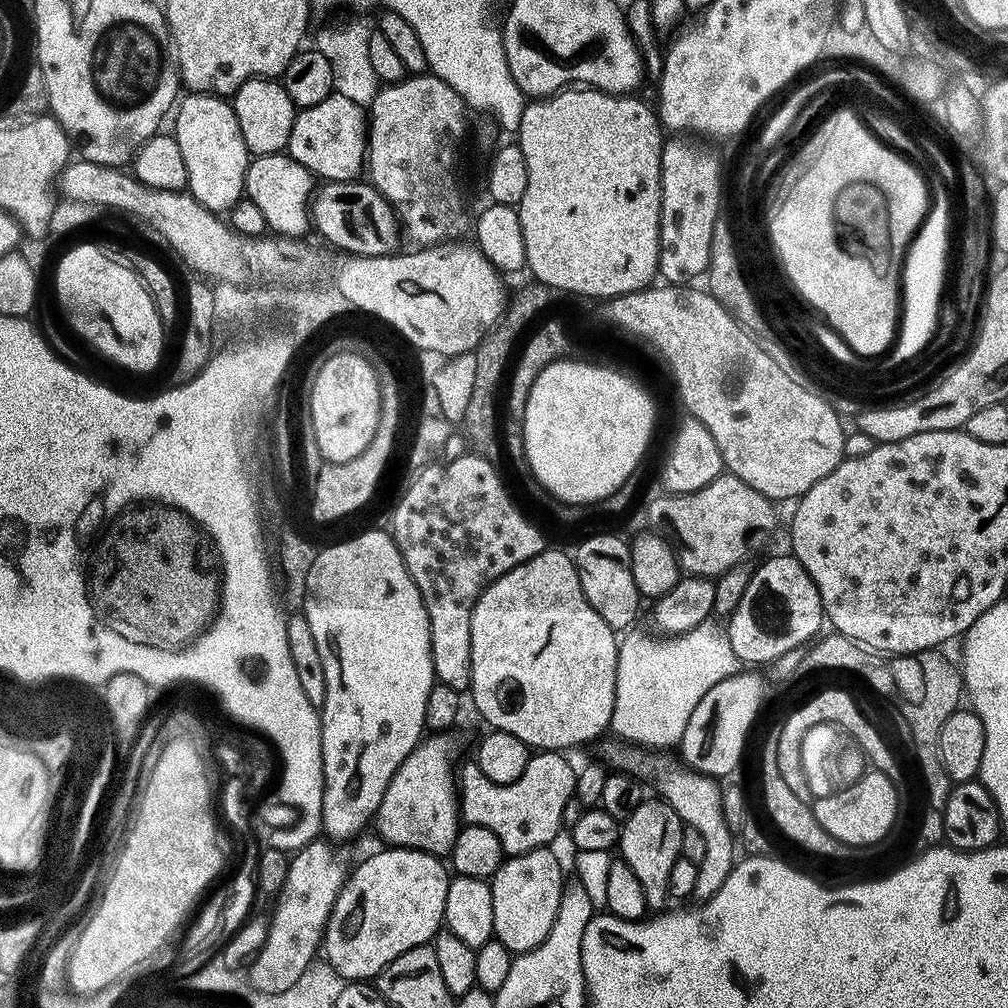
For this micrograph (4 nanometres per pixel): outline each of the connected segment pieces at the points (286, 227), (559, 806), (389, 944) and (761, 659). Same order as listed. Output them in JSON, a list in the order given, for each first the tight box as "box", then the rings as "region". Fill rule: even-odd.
[{"box":[244,152,314,237],"region":[[[284,152],[252,156],[244,179],[244,196],[254,203],[265,218],[267,227],[277,236],[307,237],[310,232],[310,205],[314,193],[314,177],[306,166],[294,162]]]},{"box":[458,750,577,856],"region":[[[540,750],[529,755],[528,765],[522,773],[522,778],[518,778],[518,782],[510,782],[509,784],[490,782],[490,778],[486,778],[486,774],[482,774],[474,762],[468,762],[461,768],[459,765],[458,807],[461,821],[464,824],[486,826],[486,830],[492,831],[498,838],[498,842],[502,842],[502,850],[508,856],[526,854],[535,848],[549,847],[553,843],[551,840],[565,827],[563,810],[566,807],[566,802],[572,799],[576,790],[577,769],[572,768],[571,762],[564,756],[567,755],[556,750]]]},{"box":[323,848,450,982],"region":[[[418,848],[381,849],[348,873],[324,927],[323,959],[346,982],[371,981],[398,954],[429,943],[444,922],[450,879],[445,861]]]},{"box":[726,554,825,666],"region":[[[785,554],[785,556],[770,557],[761,568],[757,567],[753,571],[746,586],[746,594],[742,594],[742,602],[738,602],[732,615],[727,617],[726,631],[730,646],[734,648],[734,654],[740,661],[748,666],[756,666],[752,664],[765,666],[783,656],[786,650],[793,650],[799,644],[807,645],[821,631],[820,623],[823,625],[825,620],[824,607],[810,574],[806,574],[806,570],[800,567],[795,556]]]}]

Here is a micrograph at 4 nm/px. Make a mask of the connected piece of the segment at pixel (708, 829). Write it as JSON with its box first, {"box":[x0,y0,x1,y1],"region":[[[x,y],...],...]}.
{"box":[600,738,738,902],"region":[[[616,738],[608,739],[603,741],[605,744],[600,748],[601,754],[604,755],[602,757],[603,763],[609,769],[634,776],[641,782],[653,780],[656,783],[657,790],[660,791],[657,792],[659,799],[663,800],[665,804],[670,805],[678,814],[678,818],[683,820],[687,827],[696,828],[702,834],[703,841],[706,842],[706,854],[700,864],[697,865],[697,885],[693,888],[691,899],[696,902],[707,902],[719,890],[722,882],[726,882],[726,878],[730,878],[732,869],[738,860],[738,855],[736,856],[736,844],[738,848],[737,837],[732,835],[729,827],[726,826],[726,819],[723,818],[723,794],[721,785],[713,777],[706,776],[701,772],[694,771],[693,768],[689,768],[687,764],[681,762],[675,755],[672,755],[673,757],[666,756],[670,754],[661,754],[659,751],[649,750],[645,747],[629,746],[627,743],[621,742]]]}

